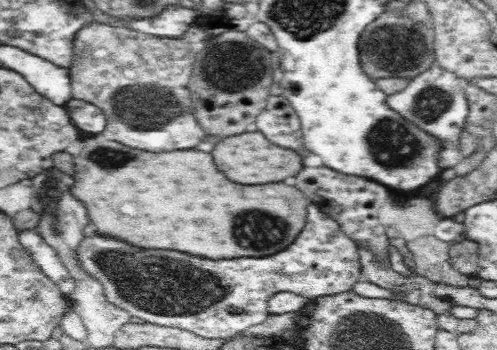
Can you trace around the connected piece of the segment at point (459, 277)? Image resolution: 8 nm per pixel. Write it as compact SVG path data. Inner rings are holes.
M431 235L418 236L406 241L404 248L412 256L412 264L418 275L454 288L466 288L471 275L459 272L451 264L449 244Z

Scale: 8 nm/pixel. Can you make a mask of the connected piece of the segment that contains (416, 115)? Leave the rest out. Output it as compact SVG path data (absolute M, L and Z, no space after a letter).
M435 63L428 70L411 78L410 84L404 90L385 96L385 101L391 109L449 142L444 150L442 166L454 166L463 159L462 153L458 150L458 137L466 123L467 104L463 88L467 84L466 79Z

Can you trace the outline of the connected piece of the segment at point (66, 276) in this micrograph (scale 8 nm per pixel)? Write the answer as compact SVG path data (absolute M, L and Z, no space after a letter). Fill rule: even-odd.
M34 230L19 234L19 241L30 254L34 265L48 277L59 288L59 291L65 296L72 292L74 283L68 270L64 267L58 253L48 244L44 243Z

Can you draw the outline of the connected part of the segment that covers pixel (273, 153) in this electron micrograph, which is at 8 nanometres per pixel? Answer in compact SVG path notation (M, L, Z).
M246 132L228 135L218 140L210 150L212 162L216 170L234 184L266 184L266 182L282 182L288 176L296 176L300 170L297 154L270 144L261 132Z

